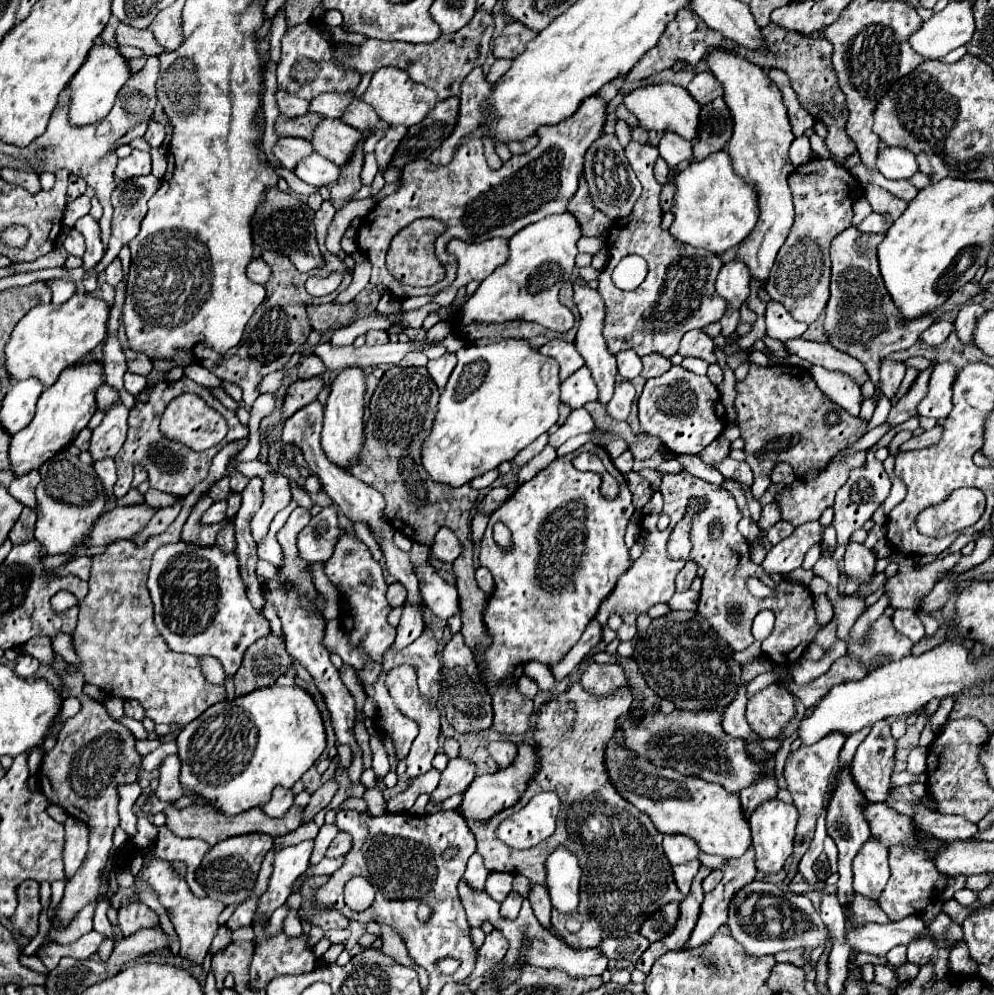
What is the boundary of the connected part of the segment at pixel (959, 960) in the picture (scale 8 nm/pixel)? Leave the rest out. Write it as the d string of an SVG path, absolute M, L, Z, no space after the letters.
M965 942L955 946L955 950L951 950L949 966L951 966L951 970L955 974L961 974L961 976L973 976L973 974L977 974L977 962L969 956L969 950L967 950Z

